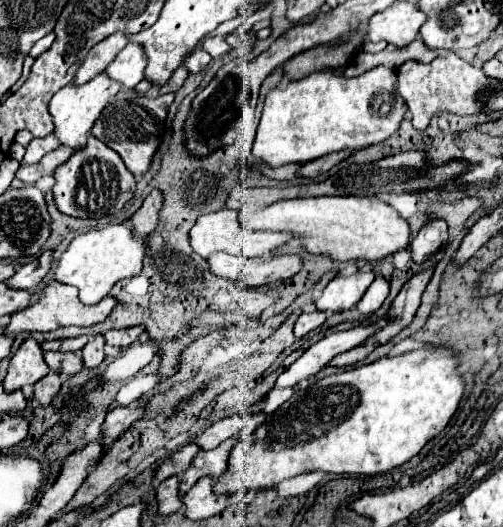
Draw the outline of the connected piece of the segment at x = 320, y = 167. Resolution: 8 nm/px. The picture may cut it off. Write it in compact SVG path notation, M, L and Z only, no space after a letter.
M341 150L341 152L331 152L331 154L325 154L313 162L307 162L303 164L303 168L299 170L299 176L307 176L307 178L313 178L313 176L319 176L327 170L331 170L333 166L337 166L339 162L343 162L345 158L349 158L353 154L353 150Z

